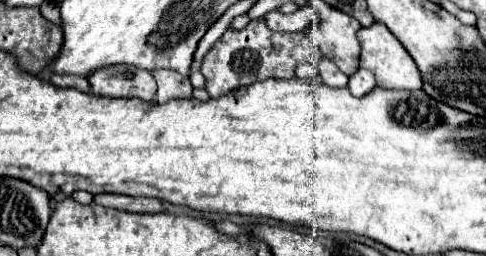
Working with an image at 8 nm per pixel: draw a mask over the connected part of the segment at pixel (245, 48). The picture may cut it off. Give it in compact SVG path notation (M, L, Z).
M251 19L251 23L241 29L227 29L223 37L213 45L213 49L205 55L201 73L205 75L205 89L209 97L219 99L227 91L277 77L291 79L295 77L295 67L301 63L319 63L319 47L305 33L275 33L267 27L265 19Z

